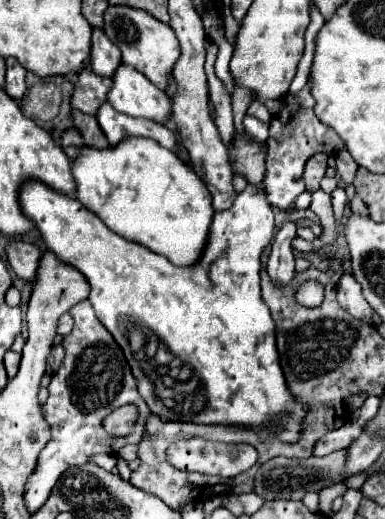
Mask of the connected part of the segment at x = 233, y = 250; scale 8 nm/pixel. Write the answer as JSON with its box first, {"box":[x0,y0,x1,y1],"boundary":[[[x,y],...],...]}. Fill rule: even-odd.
{"box":[20,182,310,444],"boundary":[[[28,182],[20,190],[20,204],[24,214],[36,222],[48,250],[88,278],[92,286],[90,302],[94,312],[124,350],[136,378],[138,392],[152,414],[174,422],[256,428],[260,430],[262,442],[272,436],[288,444],[300,440],[310,406],[302,404],[290,390],[286,390],[286,378],[282,376],[282,368],[278,364],[274,320],[260,296],[260,252],[274,236],[274,216],[266,196],[262,196],[258,188],[246,186],[228,210],[214,214],[206,250],[200,262],[190,268],[178,268],[170,264],[168,258],[124,240],[106,228],[106,224],[76,198],[58,194],[42,182]],[[160,346],[174,356],[170,366],[162,366],[156,360]],[[186,364],[192,366],[194,374],[190,380],[180,382],[180,372],[170,372],[170,368],[184,368]]]}

